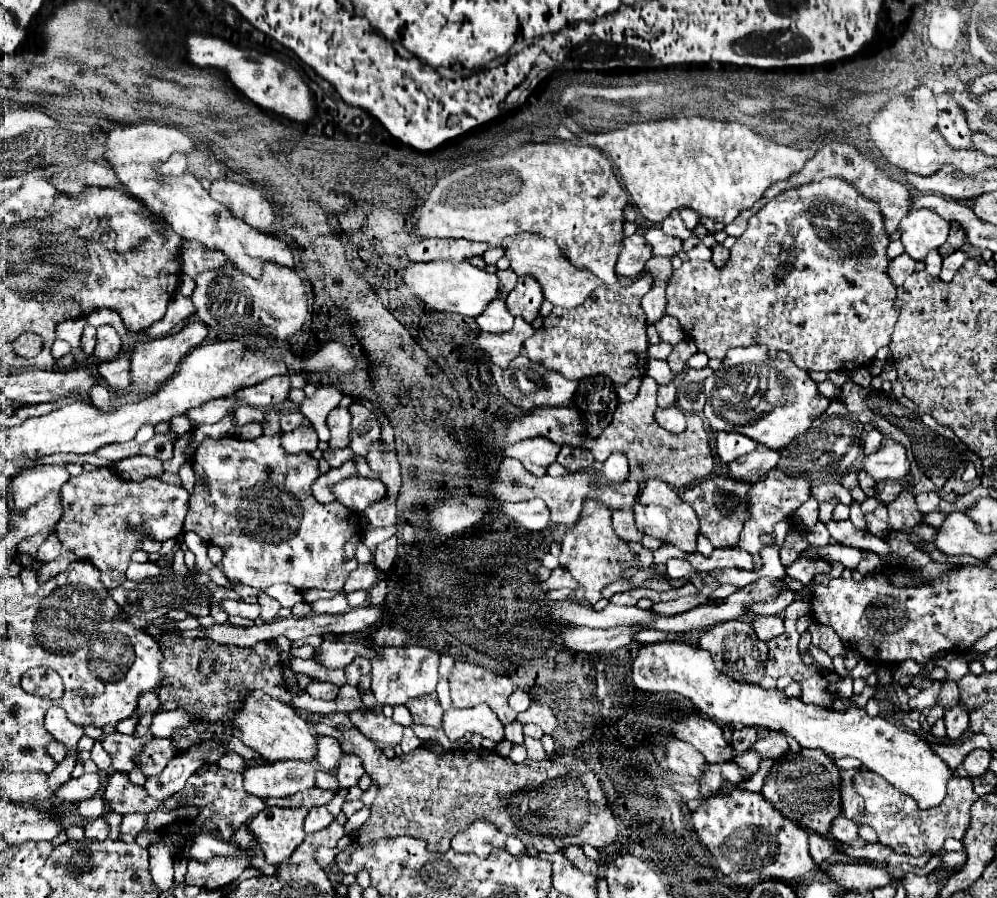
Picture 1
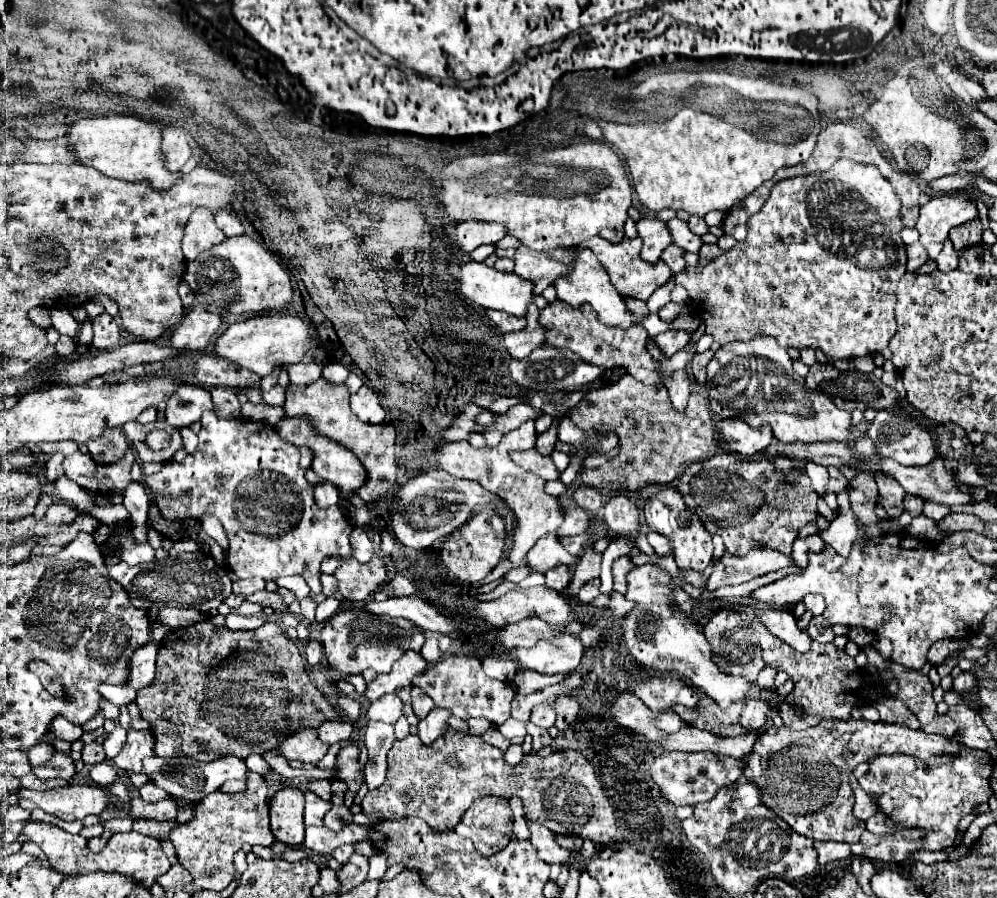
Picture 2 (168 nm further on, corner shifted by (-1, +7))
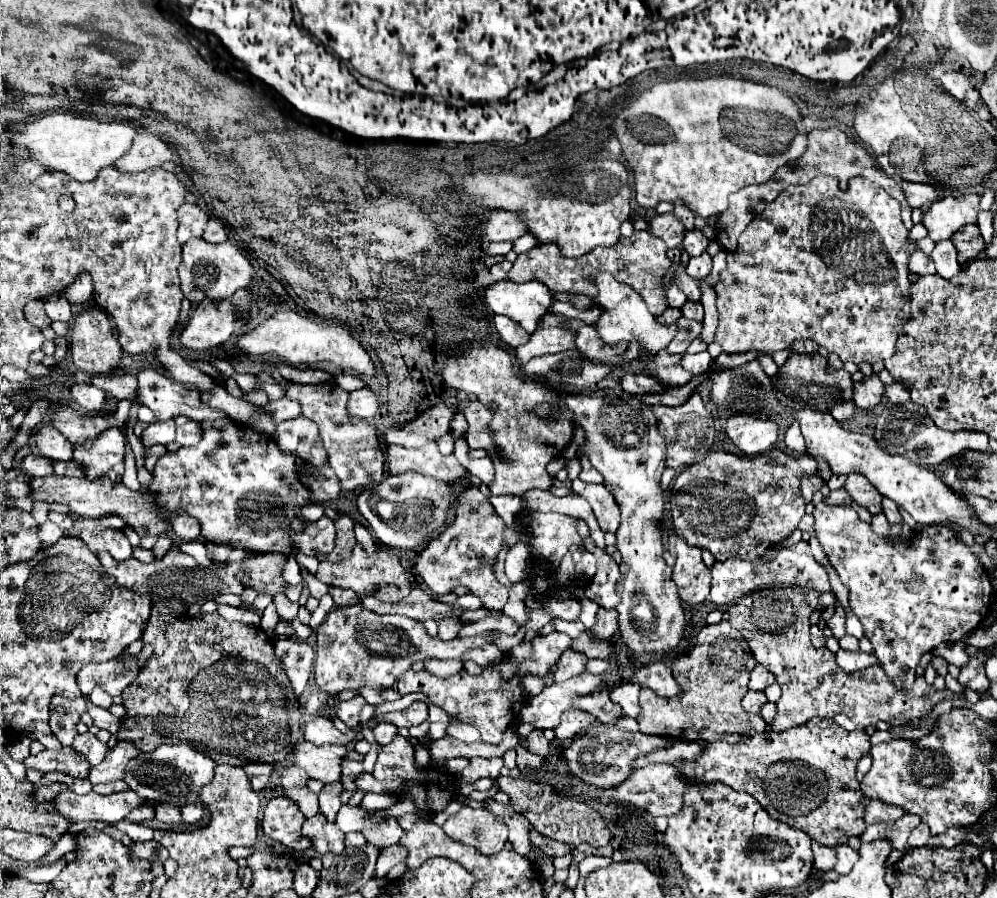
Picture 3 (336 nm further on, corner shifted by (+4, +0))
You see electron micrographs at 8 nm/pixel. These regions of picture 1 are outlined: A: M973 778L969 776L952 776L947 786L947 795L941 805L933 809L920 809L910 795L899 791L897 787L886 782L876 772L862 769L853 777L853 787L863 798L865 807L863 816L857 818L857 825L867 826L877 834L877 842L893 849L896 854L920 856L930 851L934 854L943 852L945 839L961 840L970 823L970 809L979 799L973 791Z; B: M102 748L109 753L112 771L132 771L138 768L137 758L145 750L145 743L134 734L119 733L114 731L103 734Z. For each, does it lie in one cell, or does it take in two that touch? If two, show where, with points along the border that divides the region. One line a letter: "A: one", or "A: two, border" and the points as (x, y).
A: one
B: one

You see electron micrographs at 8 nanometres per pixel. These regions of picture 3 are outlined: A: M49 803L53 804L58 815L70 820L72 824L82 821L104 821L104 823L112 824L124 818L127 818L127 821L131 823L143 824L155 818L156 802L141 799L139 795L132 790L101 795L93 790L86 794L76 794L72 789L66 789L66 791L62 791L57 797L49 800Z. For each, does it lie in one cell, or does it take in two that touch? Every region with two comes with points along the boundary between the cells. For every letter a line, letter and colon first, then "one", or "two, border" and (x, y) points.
A: two, border (154, 806), (146, 803), (136, 806), (127, 817)

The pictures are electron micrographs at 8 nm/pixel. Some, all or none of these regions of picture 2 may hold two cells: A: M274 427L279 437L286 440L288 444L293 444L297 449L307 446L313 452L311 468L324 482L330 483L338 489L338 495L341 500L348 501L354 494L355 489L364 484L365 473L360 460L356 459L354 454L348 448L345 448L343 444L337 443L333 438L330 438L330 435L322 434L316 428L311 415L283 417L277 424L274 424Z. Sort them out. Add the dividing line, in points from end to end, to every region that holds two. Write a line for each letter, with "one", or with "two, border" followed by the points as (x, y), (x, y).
A: one

